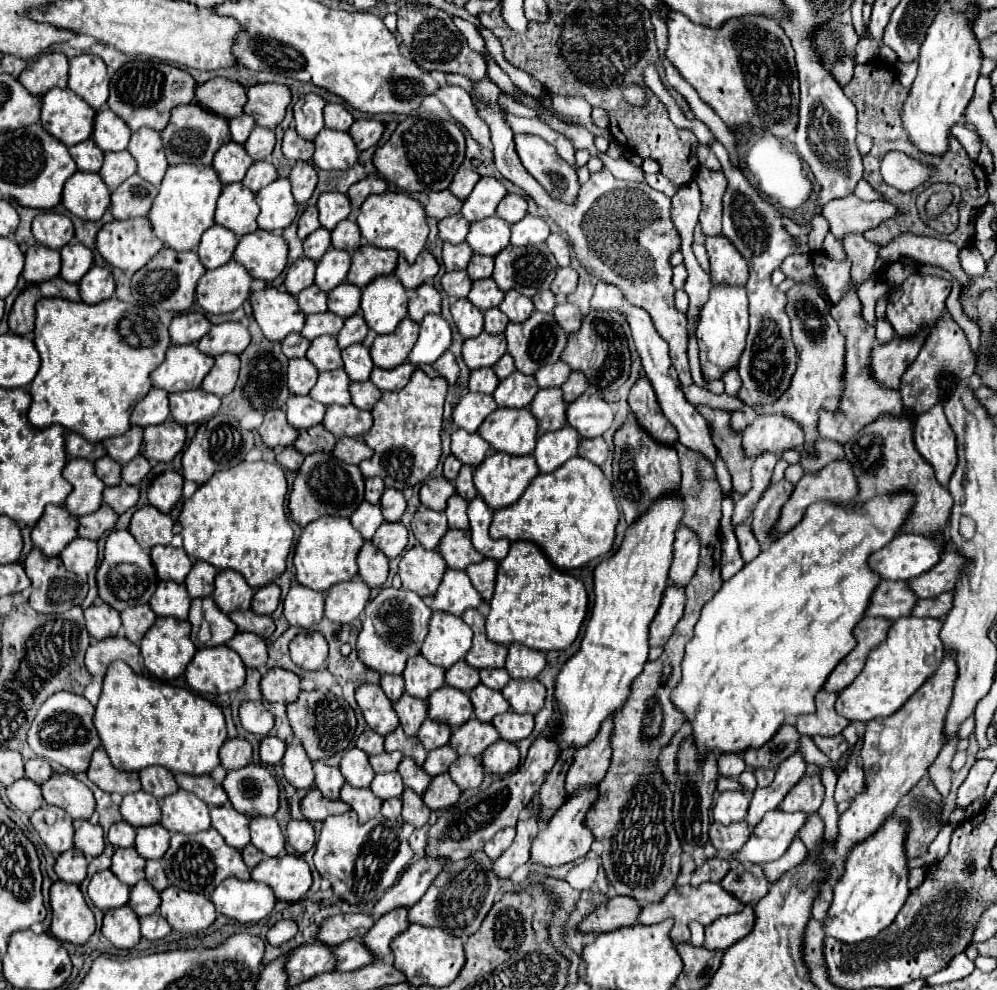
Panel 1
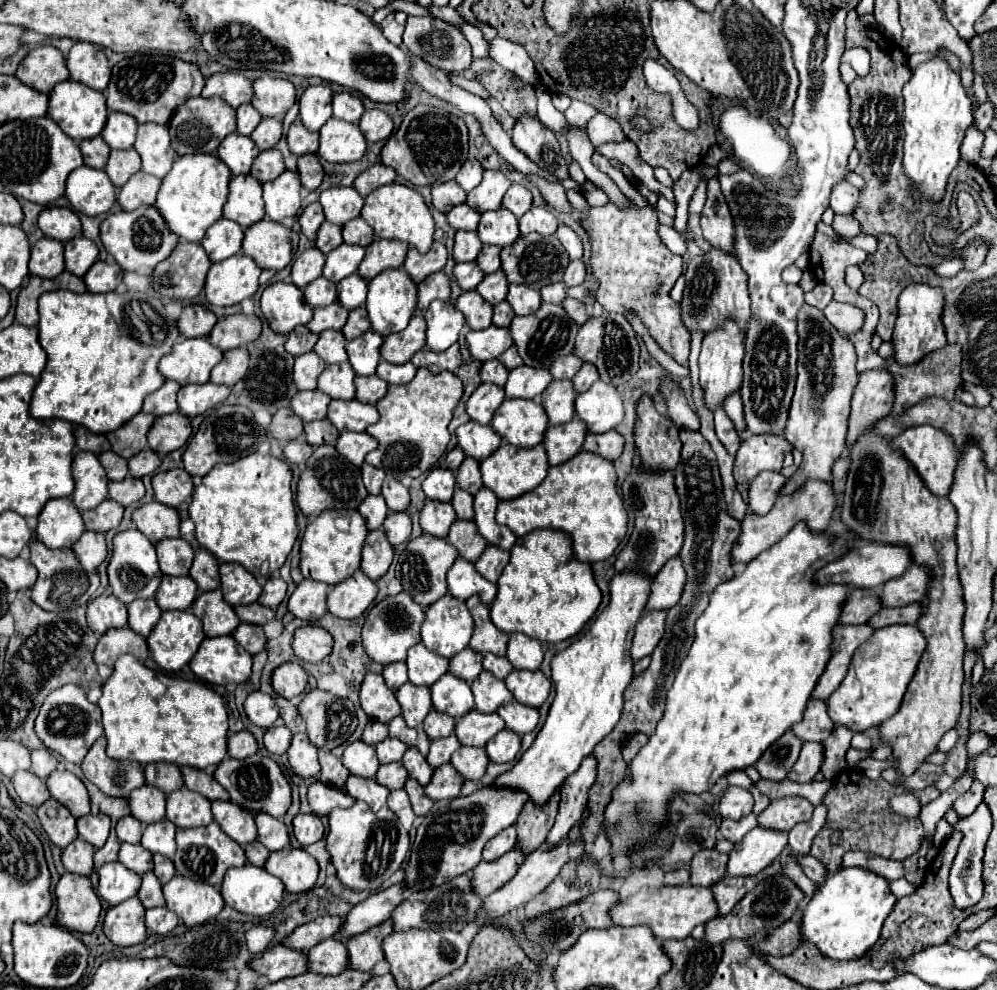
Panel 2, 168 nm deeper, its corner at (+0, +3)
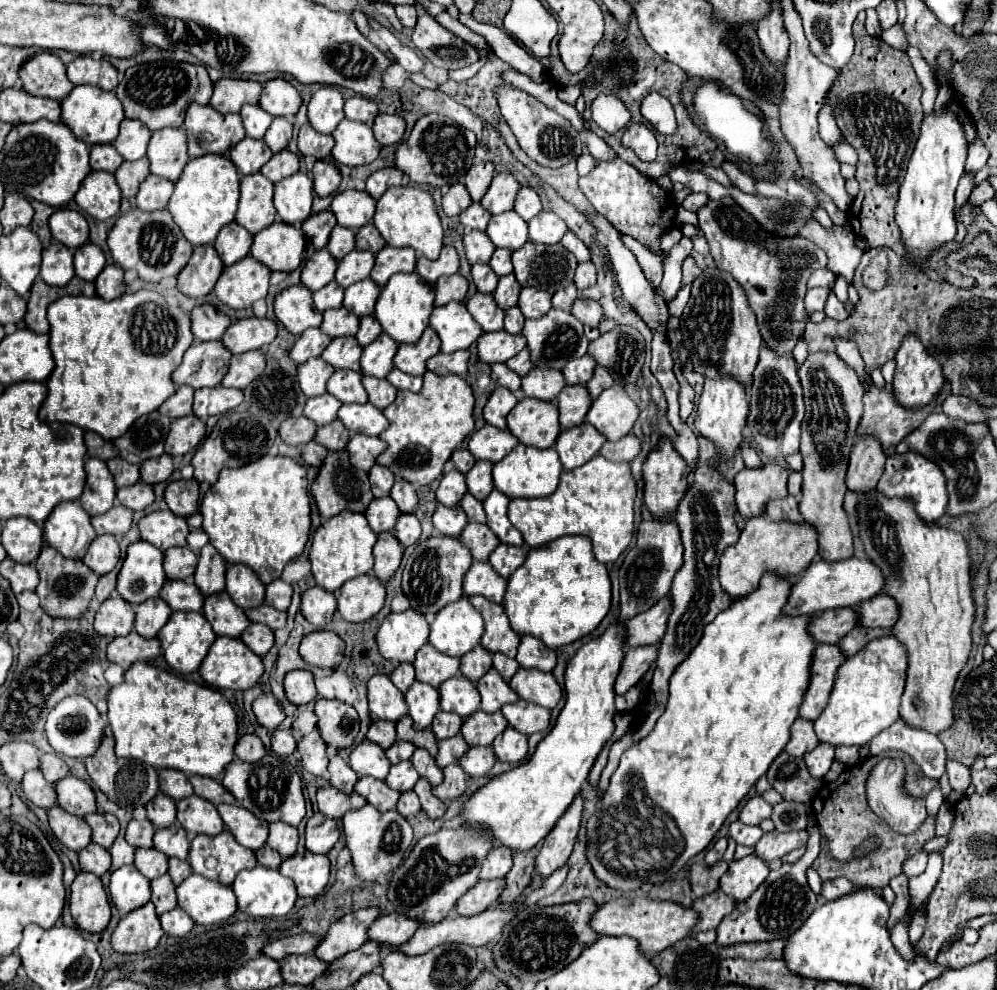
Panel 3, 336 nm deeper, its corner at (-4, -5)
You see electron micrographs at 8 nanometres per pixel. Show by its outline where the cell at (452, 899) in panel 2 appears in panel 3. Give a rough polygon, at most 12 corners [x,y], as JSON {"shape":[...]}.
{"shape":[[400,914],[380,916],[368,938],[400,946],[412,938],[418,924]]}

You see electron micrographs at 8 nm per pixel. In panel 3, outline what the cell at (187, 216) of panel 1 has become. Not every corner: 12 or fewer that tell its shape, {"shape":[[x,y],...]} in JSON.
{"shape":[[192,158],[168,210],[192,246],[234,220],[238,170]]}

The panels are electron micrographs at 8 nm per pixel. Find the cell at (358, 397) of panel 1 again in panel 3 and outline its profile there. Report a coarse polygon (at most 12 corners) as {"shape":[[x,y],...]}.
{"shape":[[364,376],[370,402],[380,410],[396,398],[388,380]]}

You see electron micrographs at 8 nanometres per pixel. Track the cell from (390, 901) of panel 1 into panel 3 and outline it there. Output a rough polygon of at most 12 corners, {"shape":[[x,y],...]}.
{"shape":[[376,908],[346,914],[330,926],[314,956],[330,964],[358,950]]}

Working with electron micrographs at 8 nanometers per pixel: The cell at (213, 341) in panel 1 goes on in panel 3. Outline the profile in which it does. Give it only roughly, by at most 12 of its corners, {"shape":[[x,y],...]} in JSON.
{"shape":[[268,318],[230,324],[222,342],[232,354],[258,350],[276,338]]}

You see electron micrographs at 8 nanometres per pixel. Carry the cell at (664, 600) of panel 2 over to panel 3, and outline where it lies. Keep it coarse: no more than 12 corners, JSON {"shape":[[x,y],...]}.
{"shape":[[668,596],[626,622],[626,646],[652,646],[666,632]]}

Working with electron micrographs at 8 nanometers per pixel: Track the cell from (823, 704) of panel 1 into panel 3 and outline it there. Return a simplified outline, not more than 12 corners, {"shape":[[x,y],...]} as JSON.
{"shape":[[798,718],[790,728],[786,752],[804,756],[814,746],[812,722]]}

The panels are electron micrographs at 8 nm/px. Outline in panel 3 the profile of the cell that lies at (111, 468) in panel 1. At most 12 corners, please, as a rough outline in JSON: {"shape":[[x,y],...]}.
{"shape":[[112,458],[108,470],[116,486],[132,486],[140,480],[140,466]]}

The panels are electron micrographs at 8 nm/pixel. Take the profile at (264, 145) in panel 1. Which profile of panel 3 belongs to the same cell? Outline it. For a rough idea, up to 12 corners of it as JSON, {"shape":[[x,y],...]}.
{"shape":[[274,118],[264,140],[272,152],[292,140],[292,122]]}

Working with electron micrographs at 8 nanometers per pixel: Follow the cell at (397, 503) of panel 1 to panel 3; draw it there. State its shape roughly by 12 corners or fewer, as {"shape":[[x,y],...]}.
{"shape":[[398,480],[390,492],[400,512],[414,512],[416,490],[410,482]]}

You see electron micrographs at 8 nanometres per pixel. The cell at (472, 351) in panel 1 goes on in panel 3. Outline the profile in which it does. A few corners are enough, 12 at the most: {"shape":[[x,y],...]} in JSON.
{"shape":[[484,332],[478,356],[486,364],[506,362],[526,348],[522,334]]}

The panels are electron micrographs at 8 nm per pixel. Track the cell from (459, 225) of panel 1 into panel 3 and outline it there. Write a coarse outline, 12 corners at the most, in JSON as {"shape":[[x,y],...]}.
{"shape":[[474,202],[460,214],[466,230],[486,230],[490,216]]}

